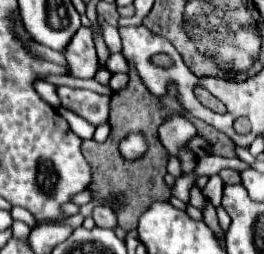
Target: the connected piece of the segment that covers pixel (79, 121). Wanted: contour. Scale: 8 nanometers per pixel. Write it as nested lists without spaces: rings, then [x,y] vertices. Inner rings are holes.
[[[58,107],[58,113],[70,123],[70,129],[78,135],[78,137],[82,137],[82,139],[92,139],[94,137],[94,125],[92,123],[86,123],[86,119],[82,119],[80,115],[74,115],[72,111],[66,111],[64,107]]]

